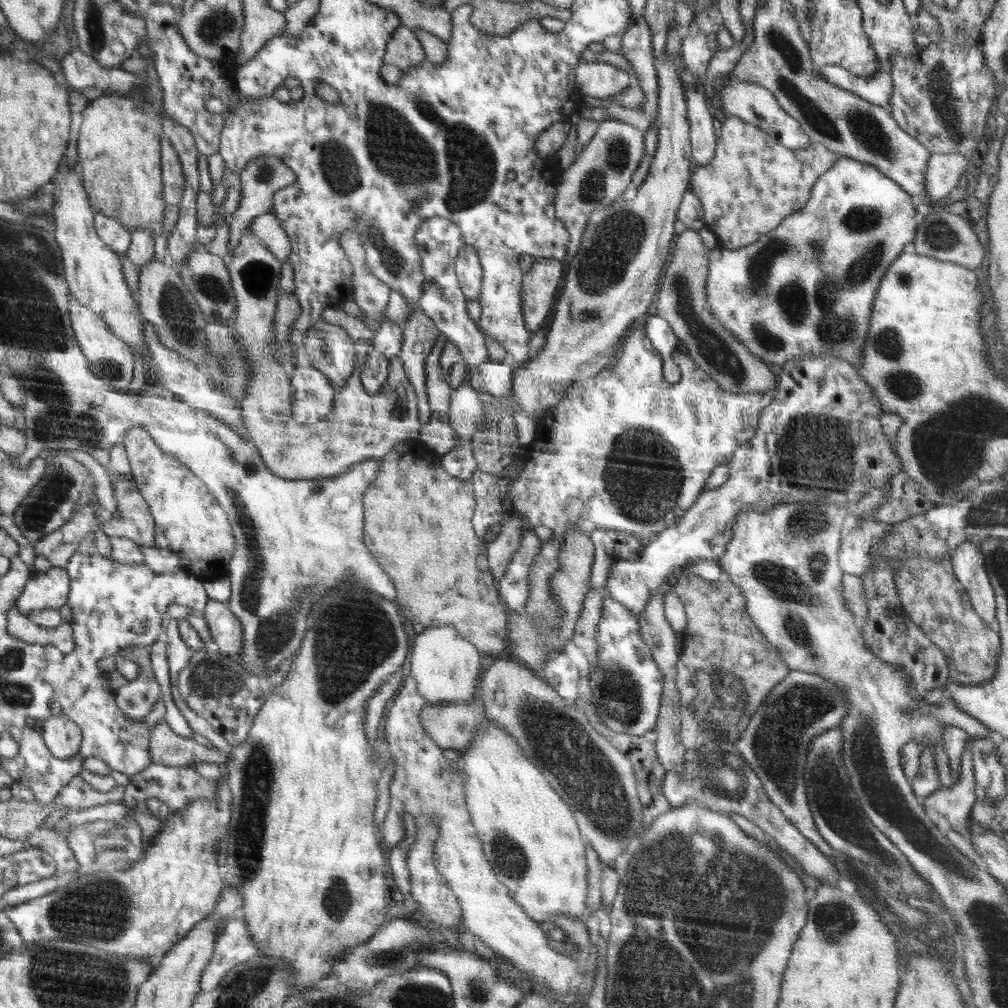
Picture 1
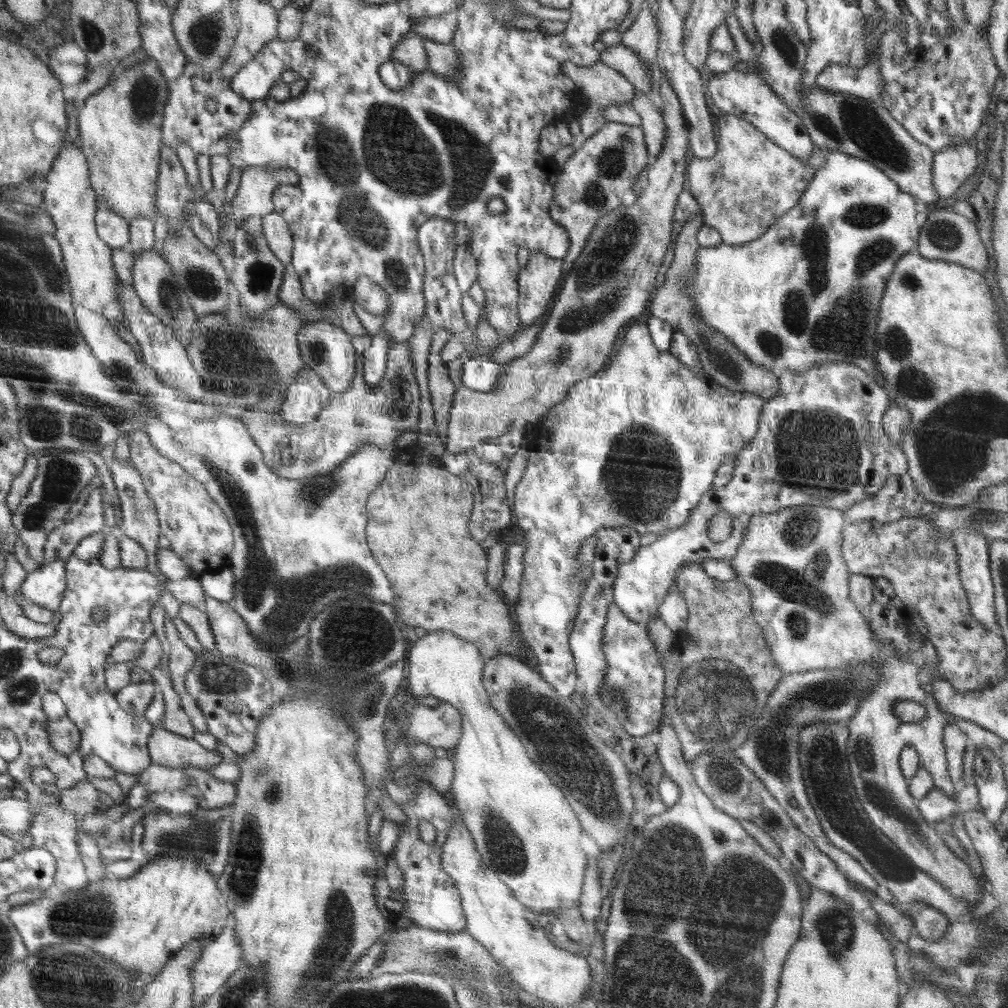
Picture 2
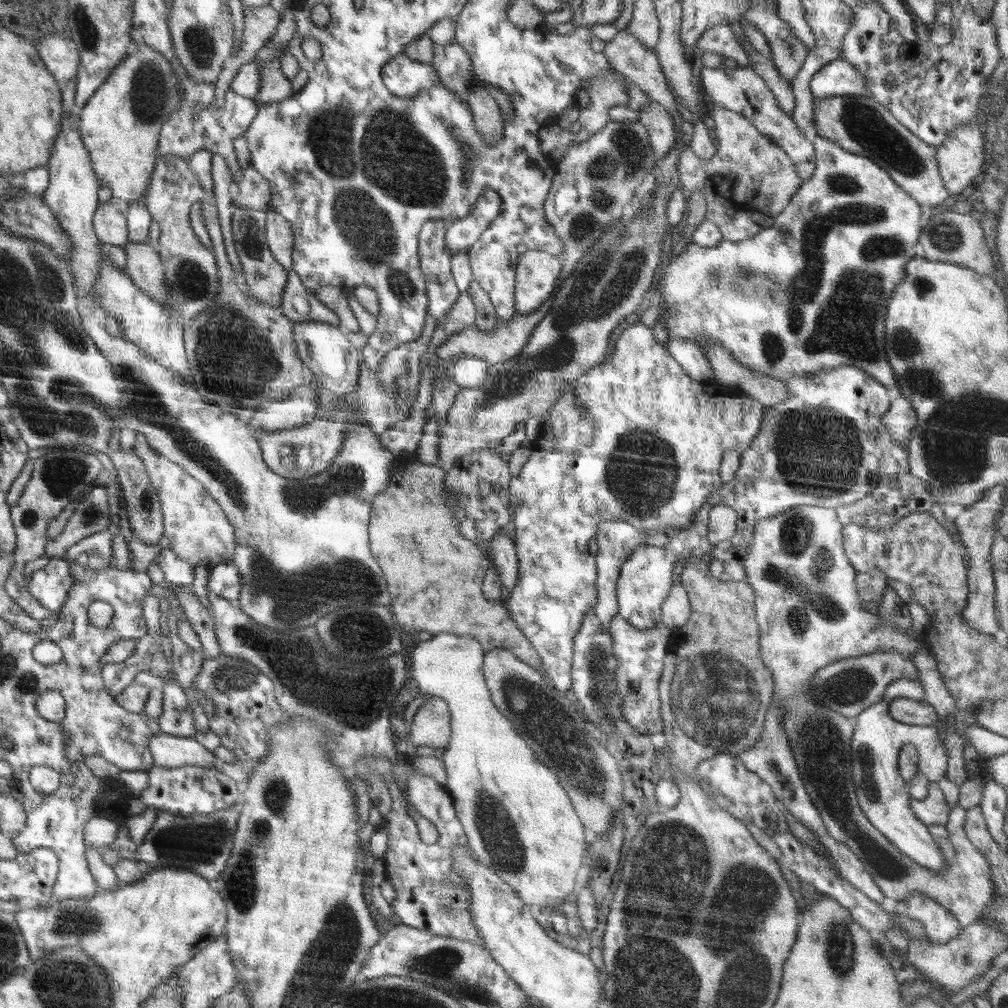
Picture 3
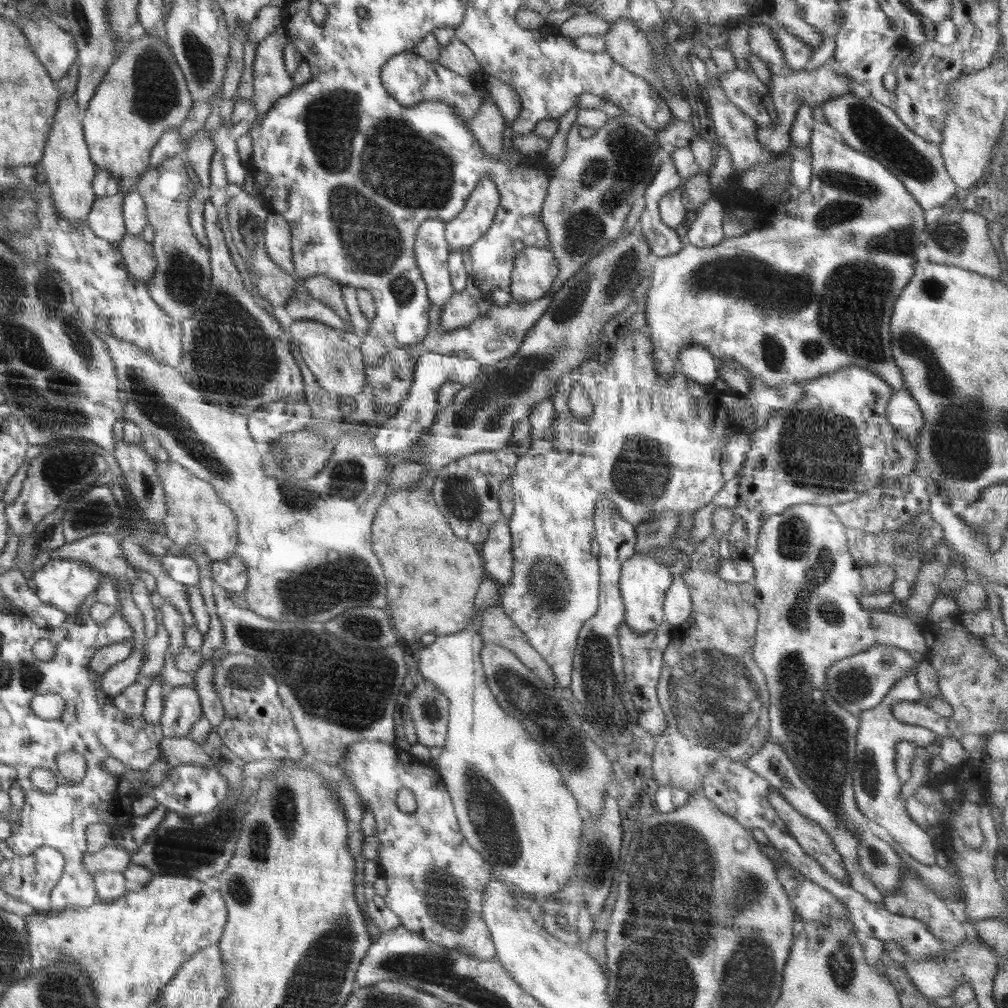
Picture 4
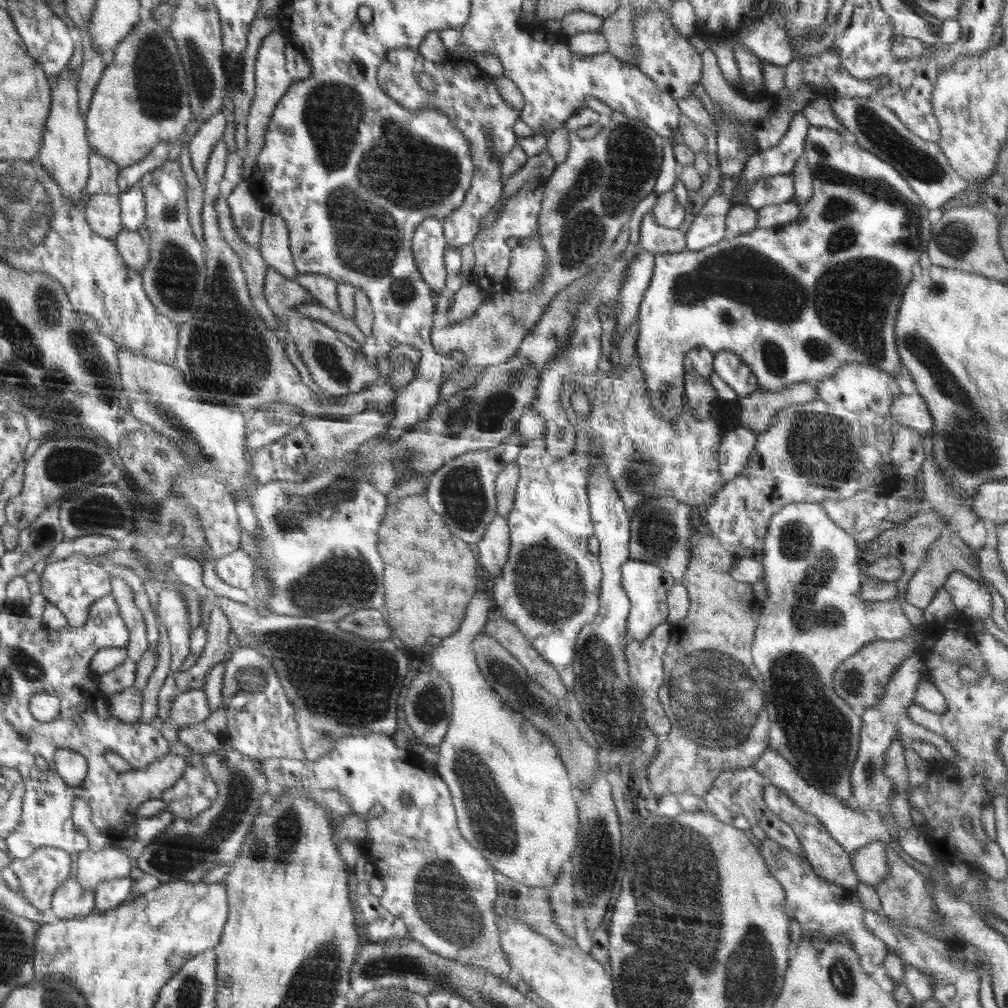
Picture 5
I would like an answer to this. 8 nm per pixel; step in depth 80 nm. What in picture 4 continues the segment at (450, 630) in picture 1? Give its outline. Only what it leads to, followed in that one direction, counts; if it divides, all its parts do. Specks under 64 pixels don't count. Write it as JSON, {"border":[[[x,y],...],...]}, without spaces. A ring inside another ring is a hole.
{"border":[[[474,619],[464,630],[454,634],[443,635],[442,637],[436,637],[436,640],[432,644],[425,645],[423,649],[420,650],[419,672],[422,674],[424,681],[435,684],[435,687],[442,692],[443,695],[446,695],[449,700],[447,737],[445,745],[442,747],[442,753],[435,761],[436,770],[441,774],[443,783],[446,785],[448,794],[451,796],[459,829],[464,835],[465,841],[485,858],[486,862],[492,866],[492,872],[494,874],[498,874],[500,878],[515,884],[516,887],[522,890],[524,895],[531,899],[536,899],[542,904],[546,902],[551,894],[562,890],[570,878],[574,878],[584,816],[578,812],[577,802],[570,792],[570,789],[566,786],[566,783],[563,782],[560,771],[553,765],[550,758],[546,756],[547,752],[543,744],[535,741],[529,735],[529,732],[525,731],[524,725],[518,719],[508,716],[508,714],[500,708],[501,706],[495,699],[494,694],[492,694],[486,682],[482,661],[479,655],[483,647],[483,640],[481,639],[479,629],[479,620]]]}

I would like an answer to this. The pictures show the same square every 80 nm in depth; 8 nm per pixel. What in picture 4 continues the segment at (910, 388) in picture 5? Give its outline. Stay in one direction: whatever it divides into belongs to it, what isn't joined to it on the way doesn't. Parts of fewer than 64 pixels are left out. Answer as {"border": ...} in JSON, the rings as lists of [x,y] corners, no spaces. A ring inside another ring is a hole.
{"border":[[[900,388],[893,393],[887,406],[886,418],[902,438],[912,443],[920,437],[925,418],[907,390],[908,388]]]}

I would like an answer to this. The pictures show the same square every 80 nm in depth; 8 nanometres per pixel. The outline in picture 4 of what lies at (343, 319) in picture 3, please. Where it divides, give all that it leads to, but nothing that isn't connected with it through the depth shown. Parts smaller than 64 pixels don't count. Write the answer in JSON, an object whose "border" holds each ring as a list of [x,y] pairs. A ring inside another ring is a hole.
{"border":[[[322,275],[313,276],[303,280],[303,286],[316,299],[322,301],[328,308],[331,308],[340,318],[349,322],[349,314],[345,307],[341,285]]]}

